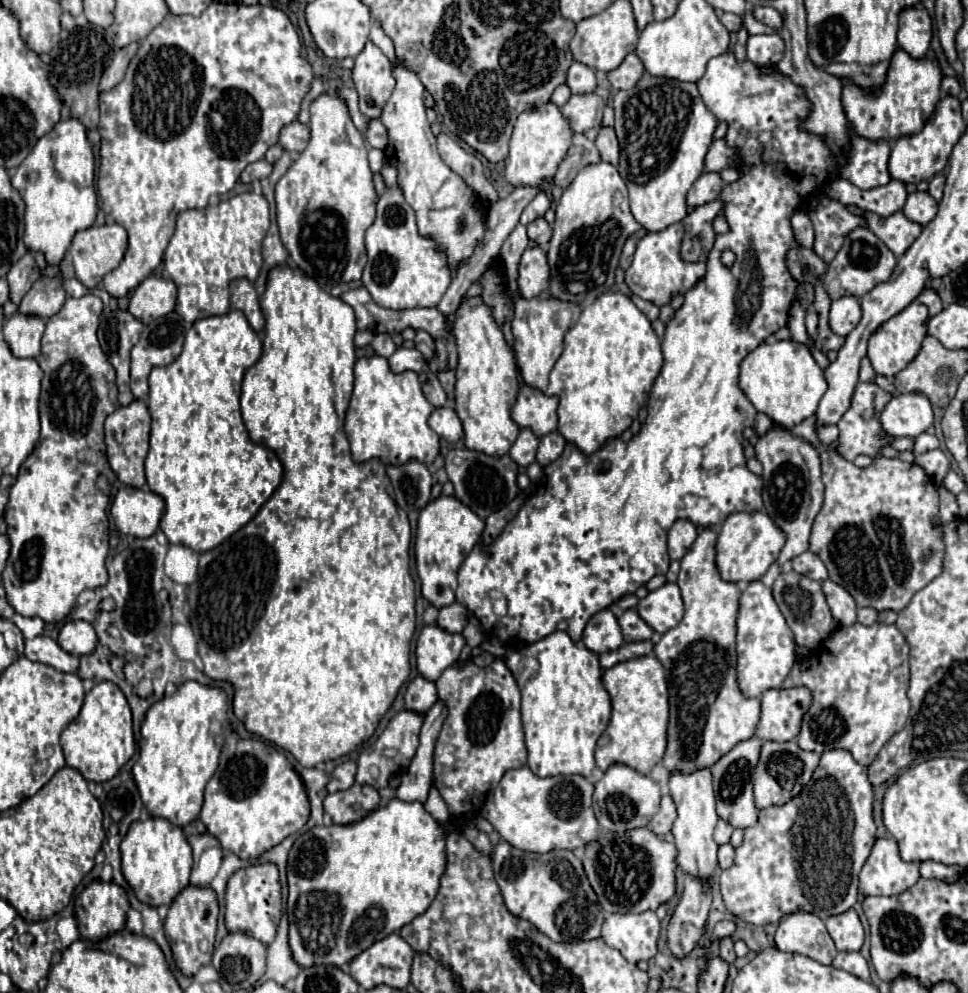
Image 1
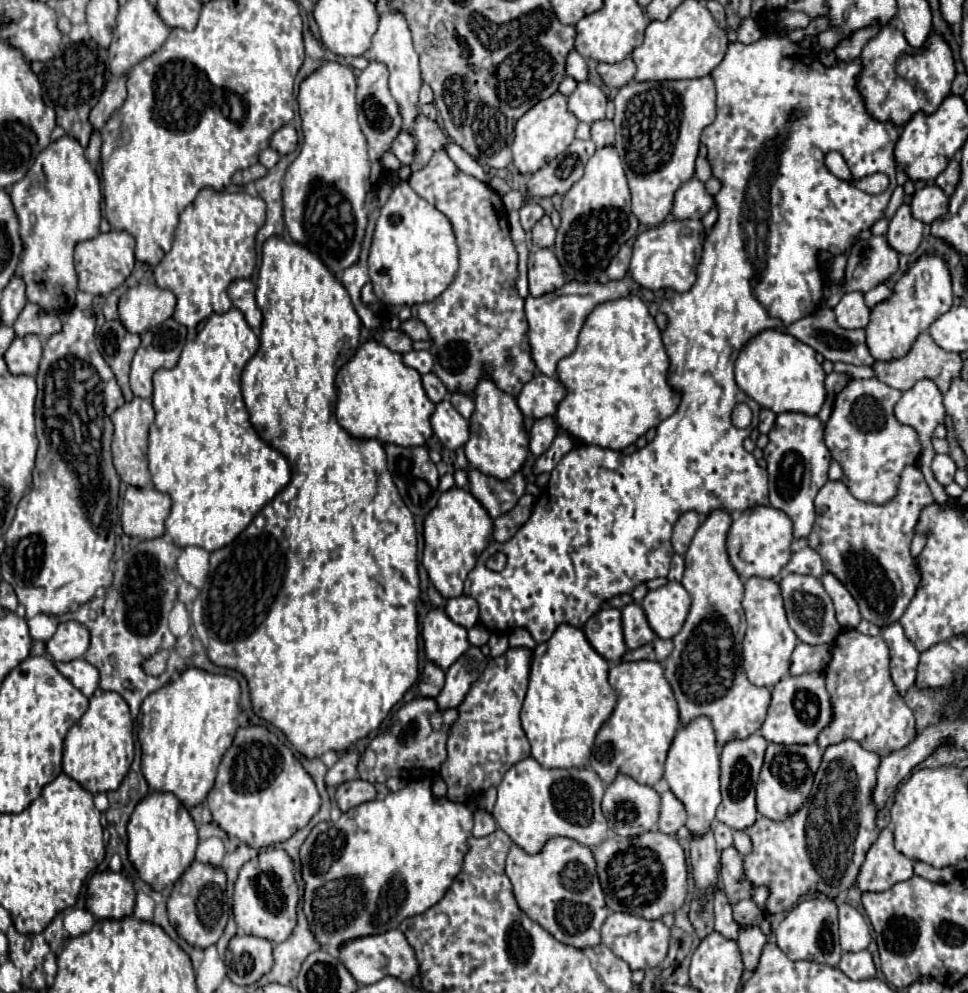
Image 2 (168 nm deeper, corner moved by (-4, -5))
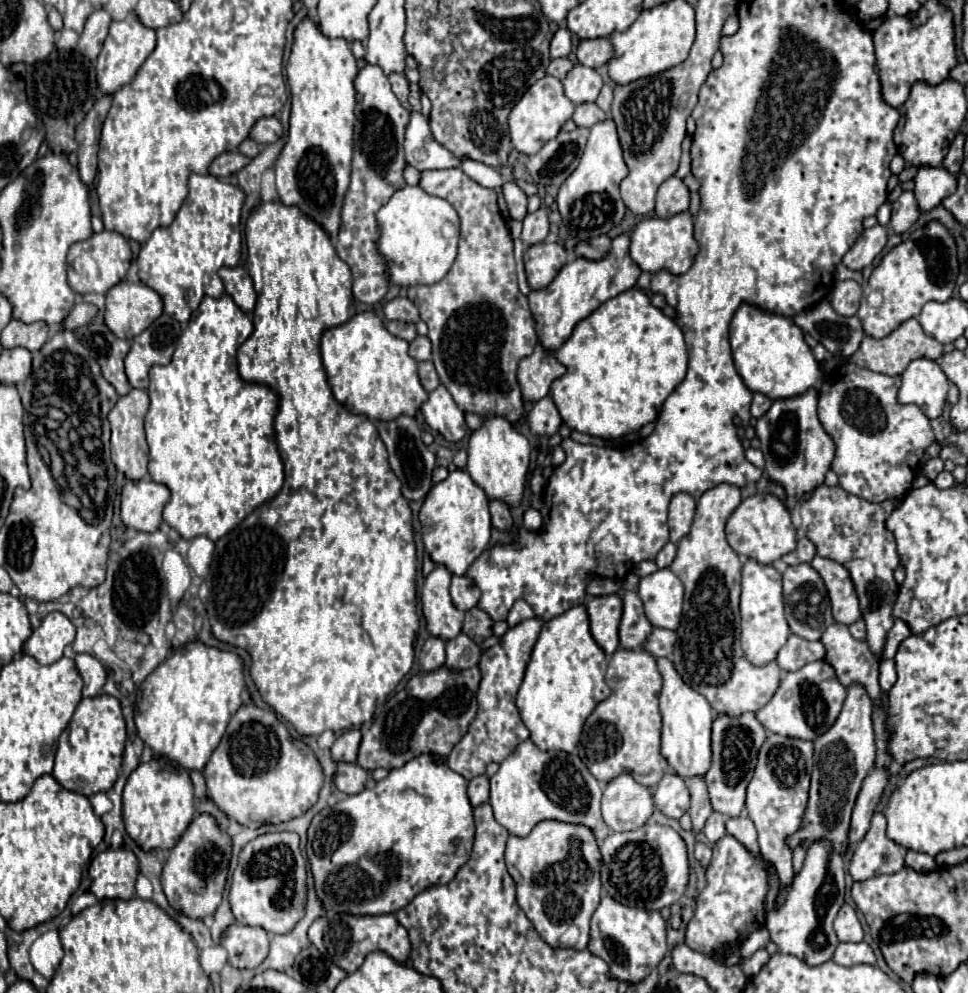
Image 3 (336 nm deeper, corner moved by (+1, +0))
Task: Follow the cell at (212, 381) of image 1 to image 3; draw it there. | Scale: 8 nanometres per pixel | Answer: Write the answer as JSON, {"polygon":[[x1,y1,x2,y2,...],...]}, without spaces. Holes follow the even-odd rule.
{"polygon":[[223,295,219,299,205,297,201,301,201,305,199,305,199,313,189,321,189,327,179,337,173,361,169,365,165,365,165,367,153,365,153,369,149,371,151,383,149,383,147,391,149,391,151,405,149,405,149,413,145,415,145,433,147,433,147,443,149,443,149,455,151,455,151,459,149,459,149,475,151,475,151,479,155,483,163,483,163,485,169,487,171,499,169,499,169,503,163,509,163,521,169,527,173,527,183,539,193,539,193,537,205,535,211,541,217,541,219,537,229,533,235,525,239,525,253,509,257,509,259,505,263,505,269,499,273,499,279,493,281,485,283,485,283,477,285,477,283,461,281,461,281,455,279,455,279,449,277,449,277,439,275,439,275,429,273,429,273,419,275,419,275,413,277,413,277,395,269,387,257,387,257,385,241,381,241,377,237,373,237,361,235,361,237,349,247,341,247,337,251,333,253,333,251,319,247,317,247,313,243,313,235,305,235,301,229,295]]}

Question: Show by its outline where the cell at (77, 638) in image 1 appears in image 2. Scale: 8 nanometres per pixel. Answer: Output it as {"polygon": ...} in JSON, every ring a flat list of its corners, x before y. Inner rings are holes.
{"polygon":[[60,622,56,634,46,642,46,654,52,662,70,662,76,658,82,658,84,652,90,646,90,634,88,630,74,622]]}

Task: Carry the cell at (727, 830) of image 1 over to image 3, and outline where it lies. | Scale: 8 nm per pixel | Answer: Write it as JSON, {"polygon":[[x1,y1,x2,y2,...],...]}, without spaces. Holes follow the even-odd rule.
{"polygon":[[713,813,713,815,707,819,703,833,707,835,707,839,709,839,711,843,719,841,719,839,725,835,725,821,727,821,727,817,721,815,721,813]]}

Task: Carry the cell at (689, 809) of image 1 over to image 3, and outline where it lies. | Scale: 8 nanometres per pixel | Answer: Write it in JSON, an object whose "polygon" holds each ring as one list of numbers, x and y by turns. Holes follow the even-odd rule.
{"polygon":[[657,659,657,665,663,675,663,689,659,695,659,707,663,715,661,755,675,775,685,779,705,777,711,765,711,725,715,721,715,713,703,695,683,683,669,659]]}

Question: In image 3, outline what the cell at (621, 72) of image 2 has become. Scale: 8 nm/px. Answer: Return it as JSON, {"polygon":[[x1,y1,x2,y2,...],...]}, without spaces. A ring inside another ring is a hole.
{"polygon":[[605,37,603,39,587,39,587,41,579,43,575,55,581,61,581,65,591,67,591,69,599,69,611,61,613,45]]}

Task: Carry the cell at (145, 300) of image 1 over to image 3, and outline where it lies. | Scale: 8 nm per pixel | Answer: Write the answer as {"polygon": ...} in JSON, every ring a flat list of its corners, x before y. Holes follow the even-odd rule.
{"polygon":[[132,262,125,281,117,283,107,293,107,309,105,309,107,327,121,339,133,339,135,335,145,331,161,313,163,313,163,301,159,293,140,283,138,268,135,262]]}

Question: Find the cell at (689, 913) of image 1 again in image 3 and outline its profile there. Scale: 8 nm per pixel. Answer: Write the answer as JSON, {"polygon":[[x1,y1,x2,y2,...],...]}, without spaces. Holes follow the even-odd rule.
{"polygon":[[693,777,687,781,687,789,691,793,691,805,689,805,689,815,691,815,691,823,693,823,693,833,701,833,705,827,705,821,709,819,709,815,713,813,711,803,709,803,709,795,707,795,707,787,705,781,701,777]]}

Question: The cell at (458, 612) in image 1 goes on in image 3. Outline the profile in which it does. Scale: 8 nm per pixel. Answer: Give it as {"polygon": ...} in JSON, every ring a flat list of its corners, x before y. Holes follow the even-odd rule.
{"polygon":[[453,577,451,579,451,599,457,609,469,611,477,605,481,593,477,585,469,577]]}

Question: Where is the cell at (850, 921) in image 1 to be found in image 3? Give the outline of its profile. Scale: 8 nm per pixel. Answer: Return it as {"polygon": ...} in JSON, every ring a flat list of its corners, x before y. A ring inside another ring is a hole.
{"polygon":[[847,903,839,909,839,915,835,919,835,933,839,941,851,941,851,943,863,941,863,927,859,923,859,917,855,909]]}

